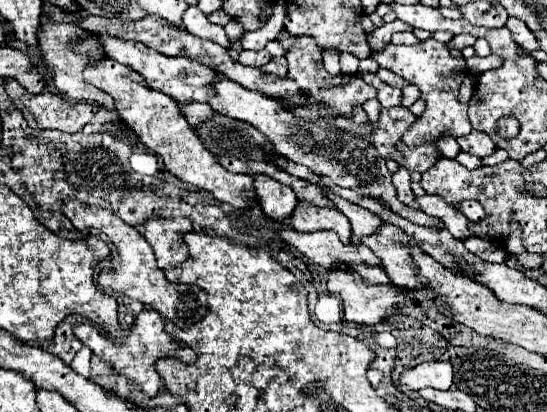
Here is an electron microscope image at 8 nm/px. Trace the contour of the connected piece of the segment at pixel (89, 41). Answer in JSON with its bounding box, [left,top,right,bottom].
[37,16,107,102]

